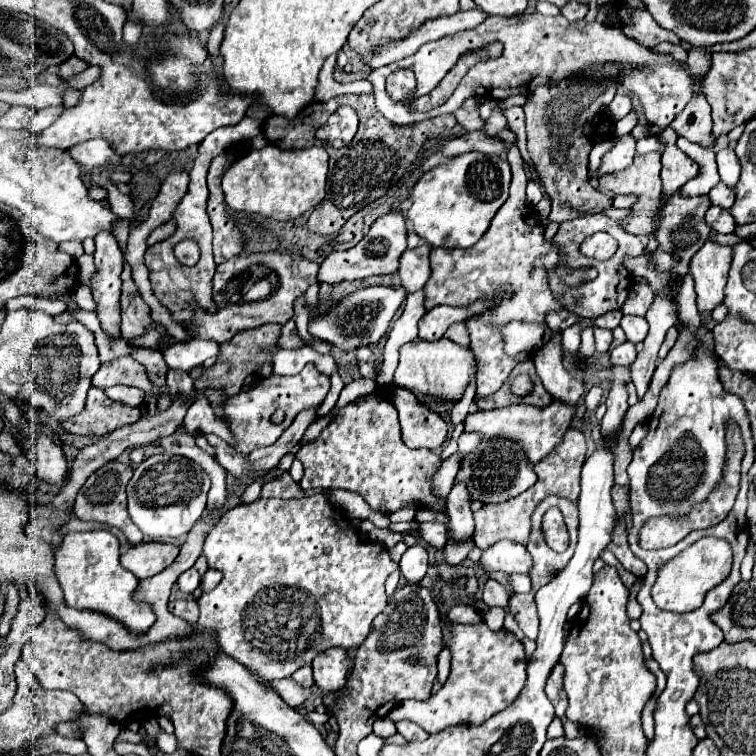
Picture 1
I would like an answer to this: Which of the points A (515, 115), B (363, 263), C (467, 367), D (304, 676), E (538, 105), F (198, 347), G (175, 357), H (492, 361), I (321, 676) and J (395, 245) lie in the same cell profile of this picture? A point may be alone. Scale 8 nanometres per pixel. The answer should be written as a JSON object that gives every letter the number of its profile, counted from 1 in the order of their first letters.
{"A":1,"B":2,"C":3,"D":4,"E":5,"F":6,"G":6,"H":7,"I":8,"J":2}

